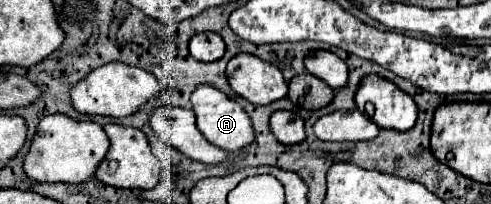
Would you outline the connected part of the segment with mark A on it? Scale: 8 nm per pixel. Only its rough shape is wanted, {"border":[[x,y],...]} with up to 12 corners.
{"border":[[199,85],[191,109],[215,147],[253,141],[249,115],[219,89]]}

